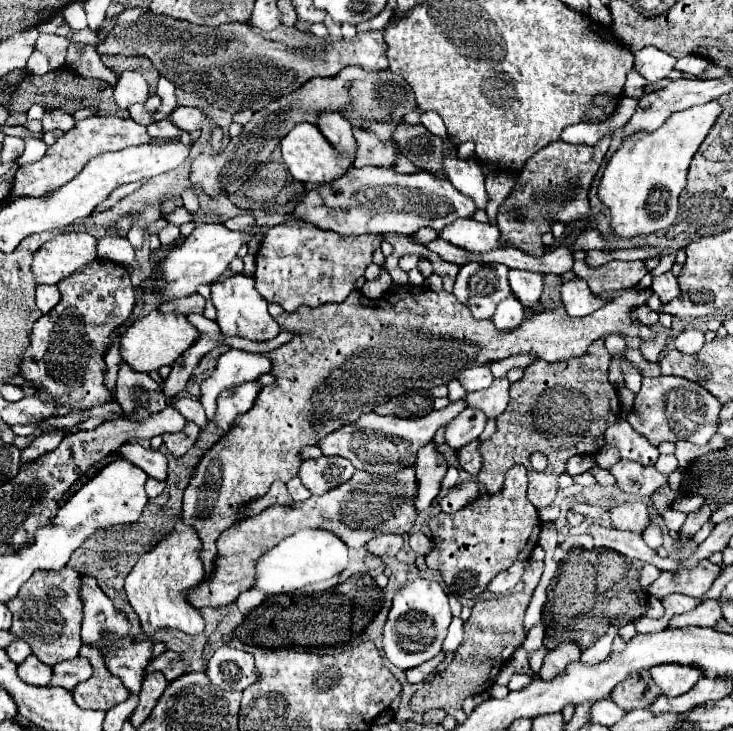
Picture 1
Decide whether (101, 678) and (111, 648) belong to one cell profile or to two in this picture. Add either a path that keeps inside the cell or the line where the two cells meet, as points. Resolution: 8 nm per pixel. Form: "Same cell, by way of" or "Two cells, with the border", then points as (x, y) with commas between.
Two cells, with the border (83, 643), (98, 648), (103, 654), (106, 668), (122, 681), (122, 684), (128, 689), (129, 695)

